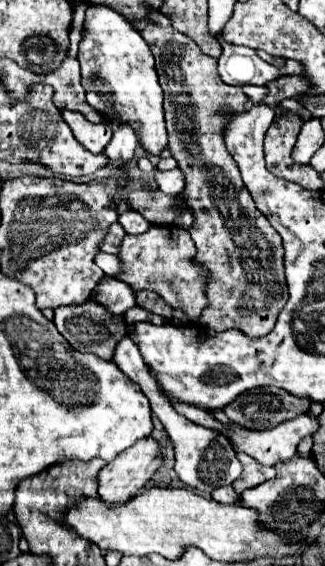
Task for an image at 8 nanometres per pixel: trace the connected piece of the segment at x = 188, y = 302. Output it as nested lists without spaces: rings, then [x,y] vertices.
[[[153,225],[143,235],[125,235],[121,243],[121,261],[123,271],[117,279],[133,285],[135,291],[139,289],[151,289],[157,295],[161,295],[173,309],[181,309],[191,321],[199,321],[201,313],[209,305],[207,299],[207,281],[209,271],[195,263],[195,245],[189,237],[187,229],[181,229],[177,225]]]

